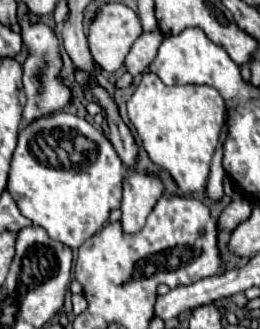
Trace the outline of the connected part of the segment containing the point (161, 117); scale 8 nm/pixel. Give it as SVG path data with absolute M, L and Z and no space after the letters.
M145 72L133 96L127 100L127 110L149 158L163 166L183 192L203 190L217 138L225 122L223 96L213 86L165 86L159 76Z

